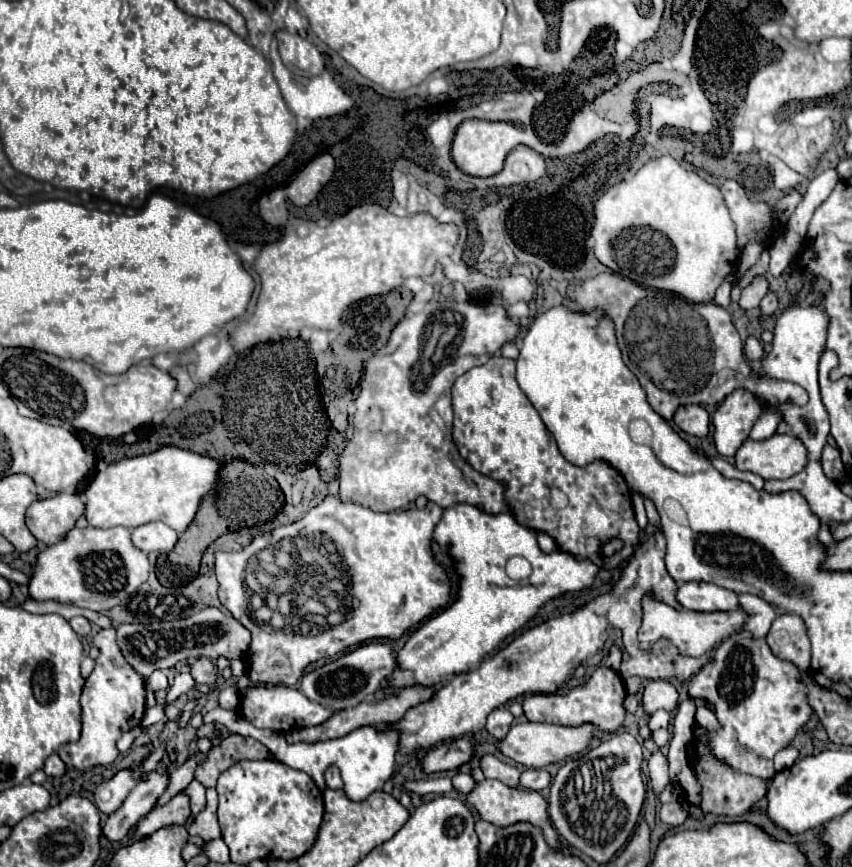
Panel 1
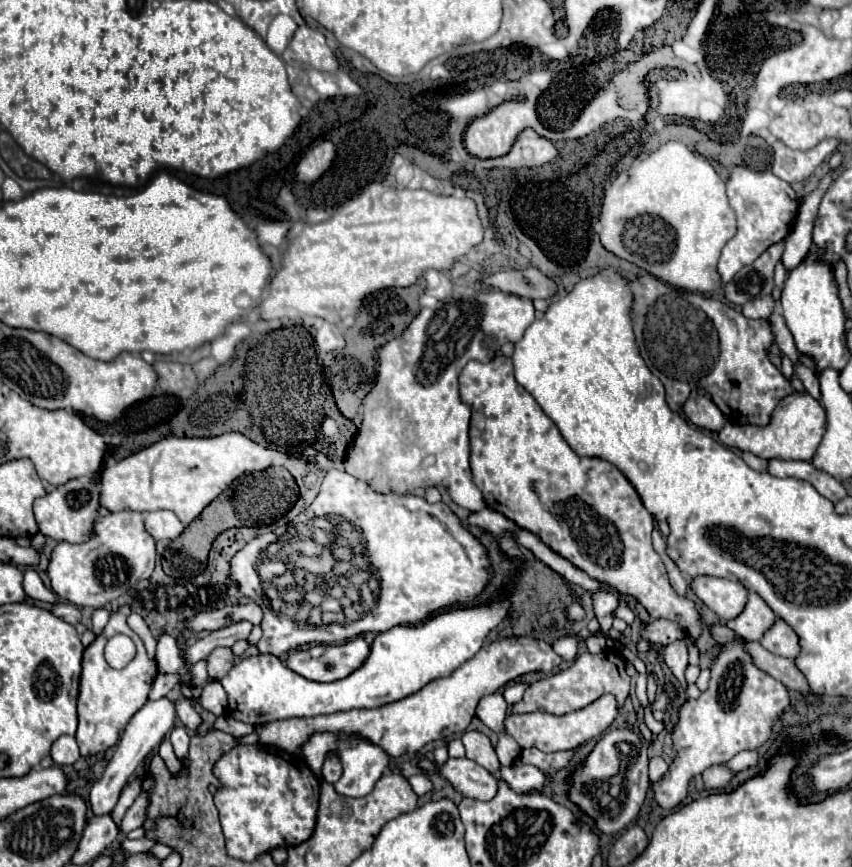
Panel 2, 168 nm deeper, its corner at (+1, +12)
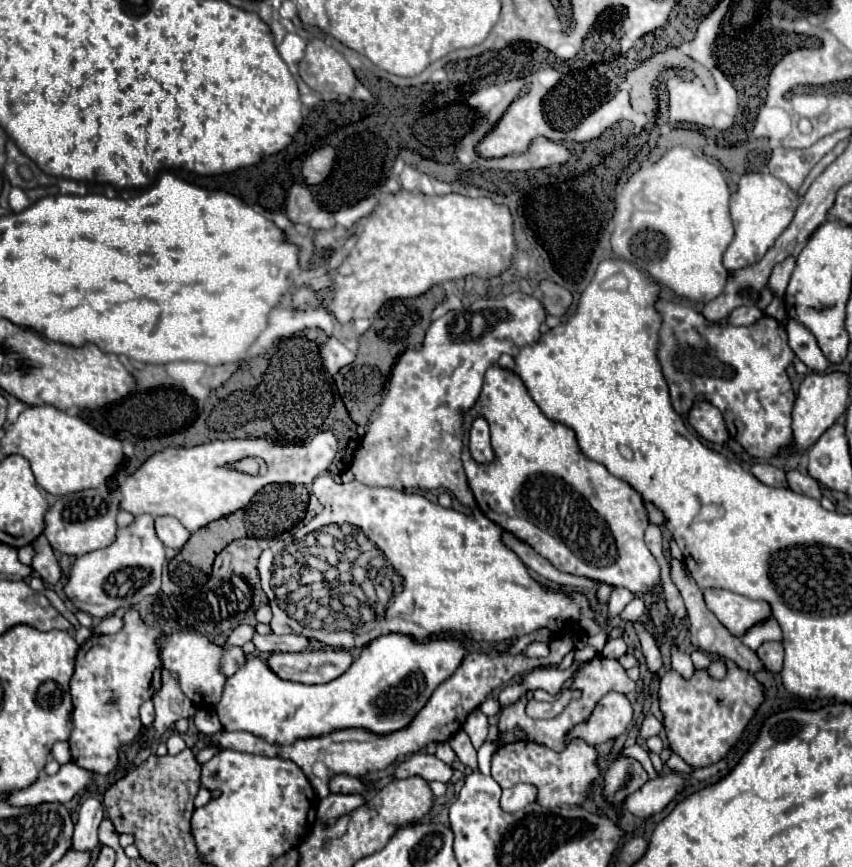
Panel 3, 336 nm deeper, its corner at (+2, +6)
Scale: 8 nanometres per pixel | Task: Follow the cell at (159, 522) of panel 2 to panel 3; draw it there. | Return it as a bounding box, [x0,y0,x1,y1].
[156,517,190,549]

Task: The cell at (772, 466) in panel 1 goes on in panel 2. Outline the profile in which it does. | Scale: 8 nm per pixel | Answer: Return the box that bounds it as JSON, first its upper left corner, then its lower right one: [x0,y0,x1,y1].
[719,391,825,461]

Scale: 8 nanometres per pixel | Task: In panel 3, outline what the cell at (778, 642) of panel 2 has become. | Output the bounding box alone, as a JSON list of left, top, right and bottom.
[756,641,784,673]

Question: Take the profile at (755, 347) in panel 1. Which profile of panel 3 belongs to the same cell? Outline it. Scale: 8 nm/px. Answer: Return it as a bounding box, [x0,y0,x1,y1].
[730,307,762,325]

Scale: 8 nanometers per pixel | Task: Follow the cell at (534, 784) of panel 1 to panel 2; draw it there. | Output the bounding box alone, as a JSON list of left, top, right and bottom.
[501,765,545,793]

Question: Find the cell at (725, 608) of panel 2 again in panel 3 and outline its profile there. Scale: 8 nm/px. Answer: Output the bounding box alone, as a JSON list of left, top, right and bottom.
[704,589,770,637]

